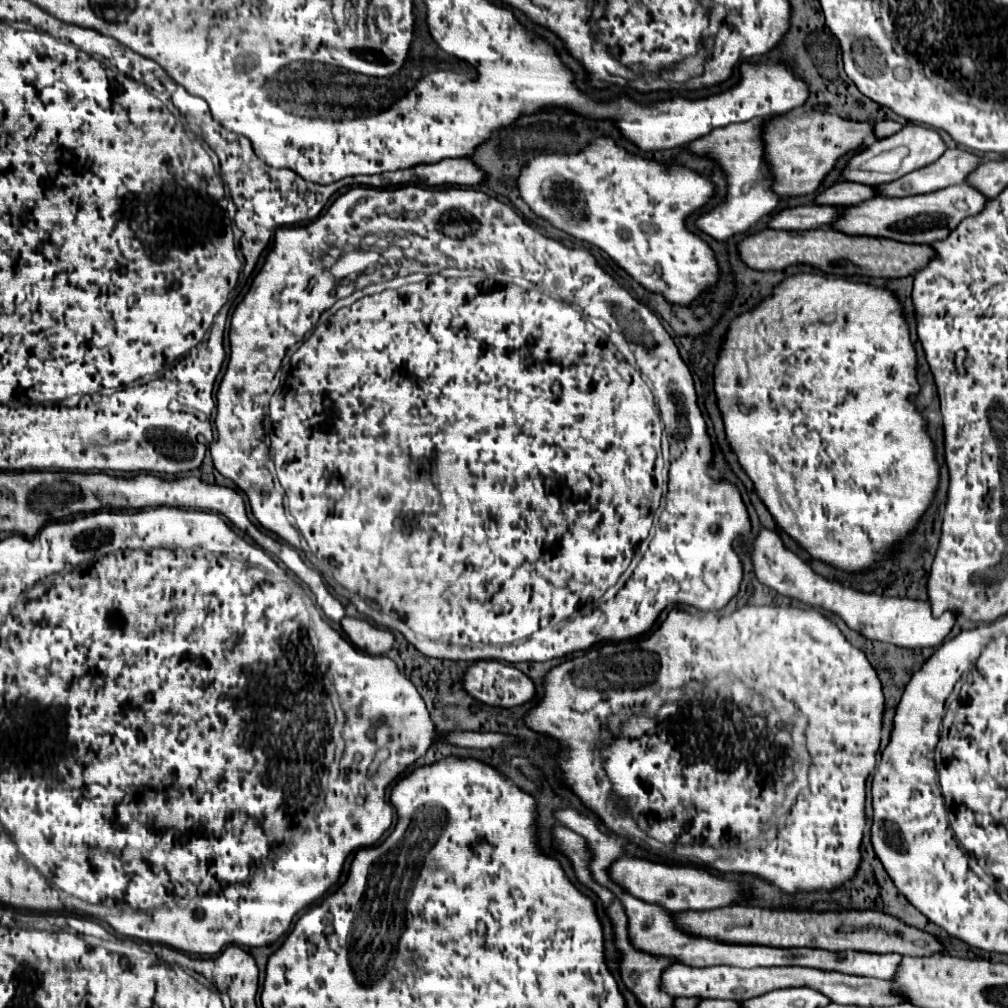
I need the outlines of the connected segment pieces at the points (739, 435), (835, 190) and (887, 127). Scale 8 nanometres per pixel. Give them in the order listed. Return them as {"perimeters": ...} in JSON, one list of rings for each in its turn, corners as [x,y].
{"perimeters":[[[[798,274],[780,282],[770,298],[758,304],[756,310],[738,316],[722,344],[716,370],[714,390],[718,408],[724,418],[728,442],[738,456],[744,472],[756,486],[760,500],[766,504],[778,526],[788,532],[804,550],[814,558],[842,568],[846,572],[860,572],[872,568],[884,554],[896,546],[910,530],[916,528],[918,518],[926,512],[938,486],[938,464],[934,458],[934,444],[926,434],[926,422],[910,402],[910,396],[920,390],[916,382],[916,352],[910,342],[908,324],[902,316],[902,304],[884,288],[874,288],[847,278],[834,278],[826,274]]],[[[838,182],[832,188],[828,188],[826,192],[822,192],[816,202],[822,204],[842,204],[842,206],[854,206],[860,204],[864,200],[876,198],[878,190],[876,186],[868,186],[868,184],[858,184],[858,182]]],[[[880,120],[880,122],[876,122],[876,138],[892,136],[892,134],[896,134],[900,128],[902,128],[902,124],[898,124],[898,122],[894,122],[894,120]]]]}

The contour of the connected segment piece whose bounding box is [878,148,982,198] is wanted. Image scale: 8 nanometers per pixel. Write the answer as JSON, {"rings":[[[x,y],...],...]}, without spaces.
{"rings":[[[952,148],[946,150],[940,160],[920,170],[914,170],[900,180],[878,186],[884,196],[914,196],[924,192],[934,192],[954,184],[964,184],[968,176],[982,164],[982,158],[974,156],[968,150]]]}

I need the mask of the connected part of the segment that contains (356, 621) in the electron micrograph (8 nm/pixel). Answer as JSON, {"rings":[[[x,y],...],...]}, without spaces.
{"rings":[[[346,616],[342,620],[342,630],[352,640],[354,646],[368,654],[386,654],[394,644],[394,636],[388,628],[374,626],[362,618]]]}

